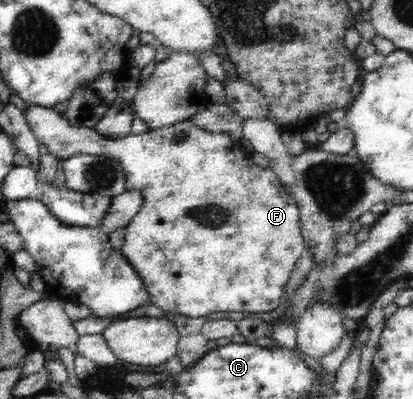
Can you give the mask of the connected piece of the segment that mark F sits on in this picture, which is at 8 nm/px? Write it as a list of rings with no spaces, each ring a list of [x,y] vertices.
[[[25,103],[23,106],[26,107],[25,118],[28,125],[32,127],[34,136],[36,136],[38,143],[46,145],[49,153],[62,161],[74,153],[90,153],[102,155],[106,158],[116,158],[120,160],[123,172],[126,174],[126,191],[142,192],[142,207],[138,209],[138,213],[125,226],[125,241],[120,252],[134,267],[134,271],[138,272],[138,276],[142,278],[142,283],[150,294],[150,303],[164,312],[168,311],[188,317],[207,316],[209,318],[216,315],[225,316],[230,311],[236,311],[236,313],[242,313],[243,311],[246,311],[246,313],[264,313],[264,311],[272,311],[280,305],[280,298],[284,293],[288,278],[294,265],[296,265],[296,261],[300,259],[300,255],[305,249],[299,221],[299,209],[290,199],[289,194],[285,192],[277,173],[274,173],[274,170],[270,169],[269,166],[262,168],[252,162],[251,151],[246,153],[242,147],[236,147],[232,137],[226,133],[209,133],[191,123],[190,120],[178,121],[179,123],[175,125],[151,130],[142,133],[142,135],[131,134],[122,138],[102,138],[93,128],[76,128],[70,125],[66,116],[57,113],[54,108],[43,108],[40,105],[30,103]]]

